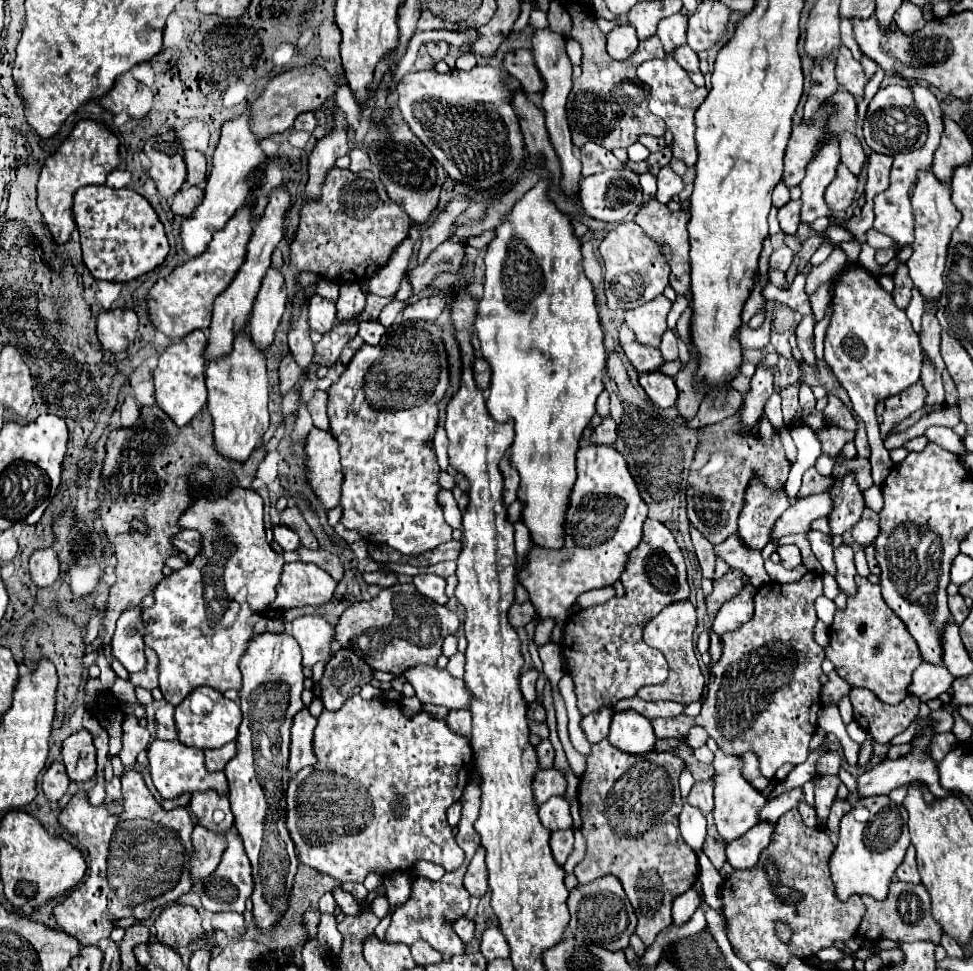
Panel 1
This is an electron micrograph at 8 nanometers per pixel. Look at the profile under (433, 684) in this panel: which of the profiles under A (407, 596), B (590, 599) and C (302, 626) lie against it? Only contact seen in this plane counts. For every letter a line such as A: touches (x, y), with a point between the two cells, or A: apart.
A: touches (417, 665)
B: apart
C: apart

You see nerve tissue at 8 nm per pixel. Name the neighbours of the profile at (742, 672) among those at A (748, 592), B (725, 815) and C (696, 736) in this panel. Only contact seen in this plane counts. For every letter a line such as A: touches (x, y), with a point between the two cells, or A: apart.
A: touches (749, 619)
B: touches (729, 753)
C: touches (705, 730)

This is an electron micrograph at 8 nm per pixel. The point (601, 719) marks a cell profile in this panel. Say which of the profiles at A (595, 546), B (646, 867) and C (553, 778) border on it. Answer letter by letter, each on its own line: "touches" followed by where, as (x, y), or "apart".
A: apart
B: touches (599, 741)
C: apart

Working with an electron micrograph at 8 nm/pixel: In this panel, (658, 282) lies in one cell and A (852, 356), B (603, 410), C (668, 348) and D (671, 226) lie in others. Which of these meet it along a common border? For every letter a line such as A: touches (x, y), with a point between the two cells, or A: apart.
A: apart
B: apart
C: apart
D: touches (658, 245)

